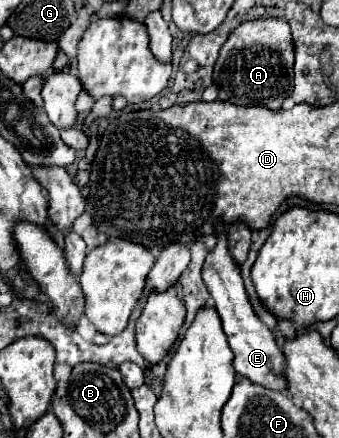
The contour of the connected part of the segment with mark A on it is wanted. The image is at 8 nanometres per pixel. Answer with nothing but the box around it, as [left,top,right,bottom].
[214,19,294,111]

